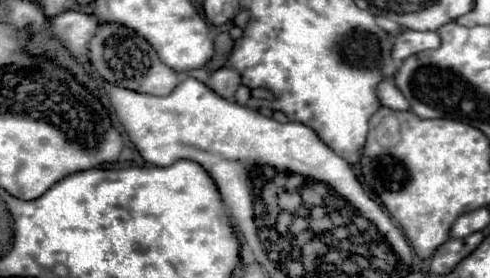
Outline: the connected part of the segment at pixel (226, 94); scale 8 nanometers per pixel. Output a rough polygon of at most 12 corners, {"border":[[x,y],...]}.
{"border":[[219,68],[207,86],[227,100],[241,84],[241,74],[233,68]]}

